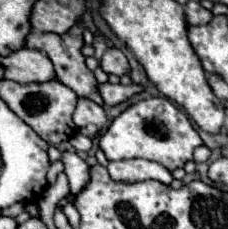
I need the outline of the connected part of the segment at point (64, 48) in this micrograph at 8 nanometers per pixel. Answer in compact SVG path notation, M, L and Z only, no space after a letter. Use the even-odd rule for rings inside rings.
M81 22L71 26L71 30L65 32L63 36L61 34L53 34L53 32L35 32L35 30L31 30L27 34L27 38L25 38L25 48L35 48L35 50L45 52L49 56L49 60L53 62L53 66L55 66L55 76L57 76L59 82L63 82L65 86L75 90L77 96L91 98L93 102L99 102L103 106L103 98L95 90L97 88L97 80L95 80L93 72L85 66L85 56L81 54L81 48L83 48L83 26L81 26Z

